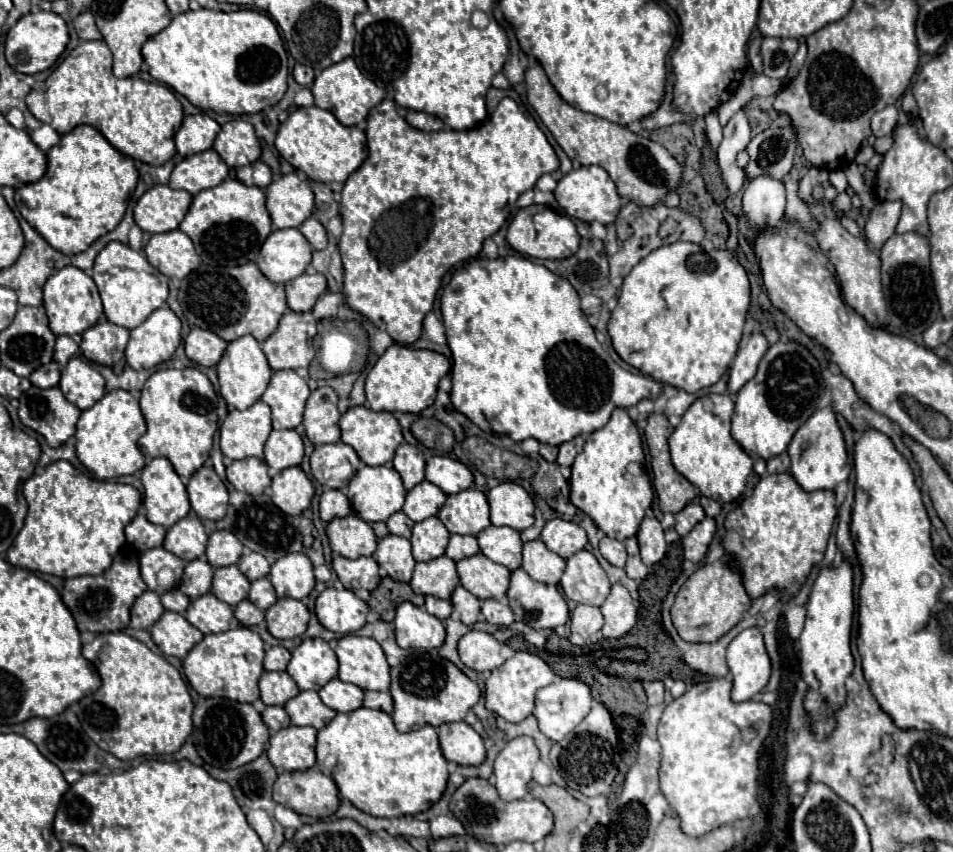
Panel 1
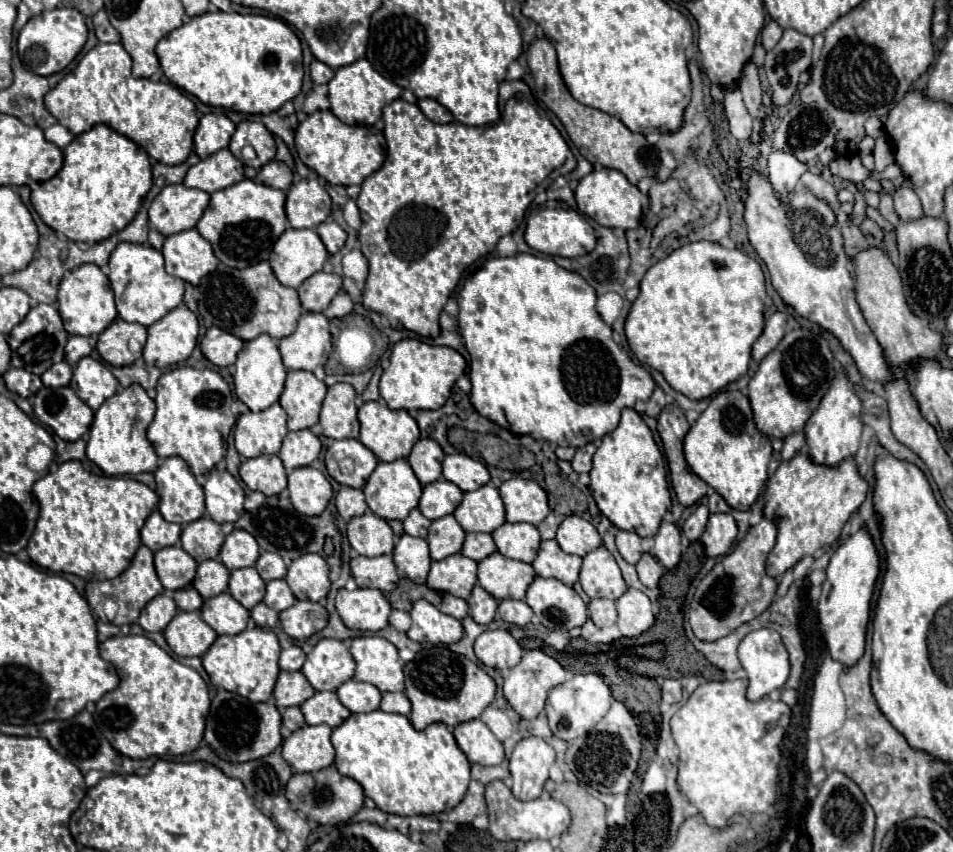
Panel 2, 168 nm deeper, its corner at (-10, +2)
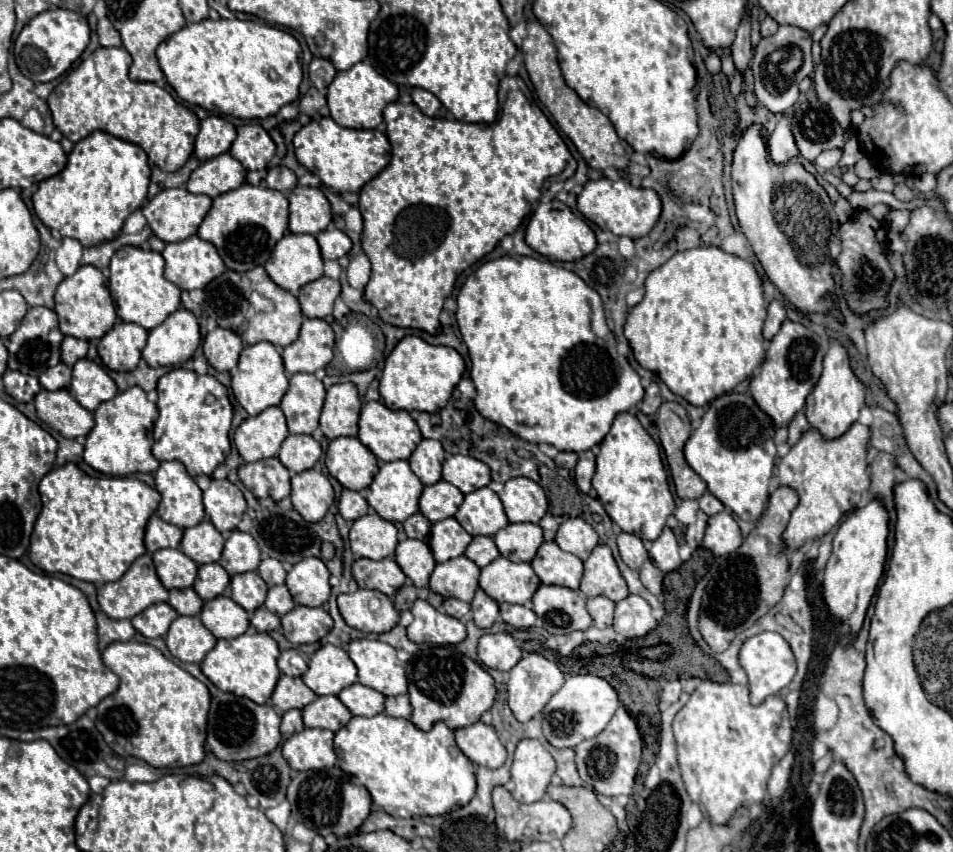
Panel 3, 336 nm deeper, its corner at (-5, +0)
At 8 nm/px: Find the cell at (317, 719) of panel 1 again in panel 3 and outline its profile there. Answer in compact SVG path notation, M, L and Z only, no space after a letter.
M318 696L310 706L302 708L306 728L328 728L340 730L352 718L350 710L336 696Z

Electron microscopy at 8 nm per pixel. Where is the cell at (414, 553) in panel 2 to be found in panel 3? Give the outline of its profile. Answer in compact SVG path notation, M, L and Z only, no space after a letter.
M406 538L396 546L396 562L414 586L428 586L428 578L436 566L428 542Z

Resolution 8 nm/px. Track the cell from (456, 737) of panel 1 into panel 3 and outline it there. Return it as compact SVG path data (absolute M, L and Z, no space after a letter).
M476 722L472 726L458 728L454 732L458 748L478 766L498 768L506 762L506 750L492 726L484 722Z

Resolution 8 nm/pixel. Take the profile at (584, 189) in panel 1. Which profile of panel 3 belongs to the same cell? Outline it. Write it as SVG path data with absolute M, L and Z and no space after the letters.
M598 178L584 184L582 192L578 194L578 210L584 218L594 222L602 230L610 230L616 236L628 236L628 238L640 238L646 236L652 226L656 224L660 216L660 198L654 190L634 188L624 178L610 180L610 178Z

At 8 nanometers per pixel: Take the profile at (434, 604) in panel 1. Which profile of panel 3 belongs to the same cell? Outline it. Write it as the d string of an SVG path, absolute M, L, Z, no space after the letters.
M446 598L444 604L442 604L442 610L452 616L452 618L466 618L468 612L470 612L470 604L468 602L462 602L462 600L456 600L456 598Z

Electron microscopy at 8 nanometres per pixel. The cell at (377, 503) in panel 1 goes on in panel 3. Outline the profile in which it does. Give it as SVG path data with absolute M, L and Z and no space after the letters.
M406 460L380 464L378 474L366 488L368 506L388 522L404 522L418 512L418 498L424 484L410 470Z

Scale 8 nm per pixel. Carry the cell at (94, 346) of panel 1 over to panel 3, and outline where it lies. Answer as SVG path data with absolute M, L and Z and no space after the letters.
M116 322L114 328L100 338L98 354L102 364L116 372L130 372L140 362L140 352L146 344L148 330L138 324Z

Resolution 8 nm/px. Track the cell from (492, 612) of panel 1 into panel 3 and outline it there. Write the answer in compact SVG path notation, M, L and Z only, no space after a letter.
M500 604L500 618L514 628L528 628L536 622L536 614L524 604Z

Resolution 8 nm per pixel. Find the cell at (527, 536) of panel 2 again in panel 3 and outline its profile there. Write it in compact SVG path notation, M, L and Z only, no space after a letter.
M508 524L494 536L494 542L510 562L532 562L544 538L538 524Z

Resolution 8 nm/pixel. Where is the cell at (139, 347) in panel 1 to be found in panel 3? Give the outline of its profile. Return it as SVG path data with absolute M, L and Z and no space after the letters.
M178 308L160 326L148 332L142 358L148 366L174 366L186 362L200 344L200 328L196 316Z

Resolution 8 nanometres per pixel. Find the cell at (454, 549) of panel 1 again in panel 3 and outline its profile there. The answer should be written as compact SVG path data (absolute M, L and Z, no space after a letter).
M474 536L470 546L466 548L464 556L482 568L482 566L490 564L492 560L496 560L500 556L500 552L490 536Z

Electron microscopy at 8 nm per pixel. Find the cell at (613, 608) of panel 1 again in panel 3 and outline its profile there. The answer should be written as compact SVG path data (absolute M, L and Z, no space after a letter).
M636 594L620 600L614 610L614 630L624 638L640 638L656 626L650 604Z

